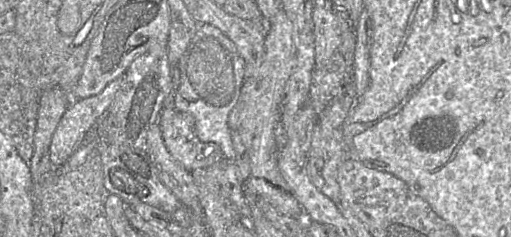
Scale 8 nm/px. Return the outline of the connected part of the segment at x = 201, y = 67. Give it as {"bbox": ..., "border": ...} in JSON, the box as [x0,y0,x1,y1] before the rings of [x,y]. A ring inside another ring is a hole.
{"bbox":[174,24,245,162],"border":[[[200,24],[194,39],[178,62],[179,82],[174,94],[174,108],[192,115],[197,138],[219,146],[229,162],[235,160],[232,131],[228,117],[239,100],[244,82],[245,62],[235,44],[219,28]]]}

